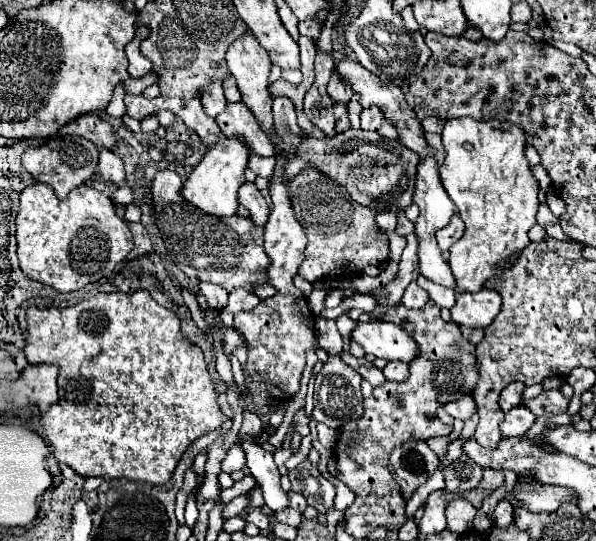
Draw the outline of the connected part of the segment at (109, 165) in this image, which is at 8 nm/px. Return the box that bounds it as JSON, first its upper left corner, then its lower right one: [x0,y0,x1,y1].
[98,148,126,186]

